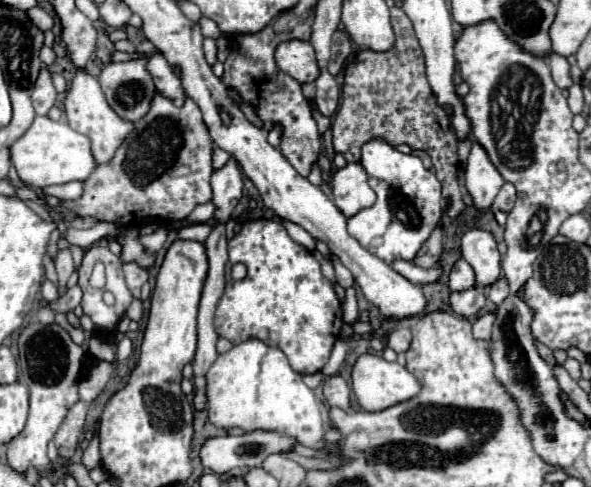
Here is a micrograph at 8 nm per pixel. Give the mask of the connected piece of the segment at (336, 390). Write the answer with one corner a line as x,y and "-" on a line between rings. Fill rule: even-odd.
331,375
323,383
323,395
331,407
339,407
343,411
351,409
351,389
341,375

